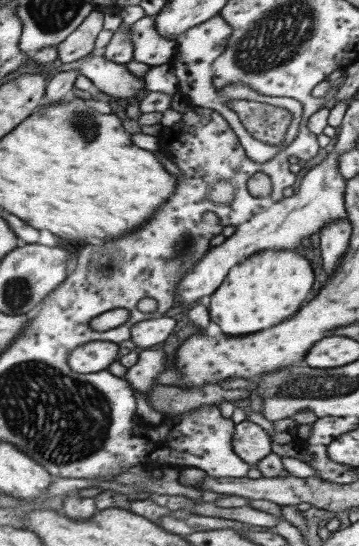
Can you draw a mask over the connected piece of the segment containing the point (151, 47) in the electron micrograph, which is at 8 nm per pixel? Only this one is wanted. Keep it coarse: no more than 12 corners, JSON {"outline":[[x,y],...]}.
{"outline":[[154,17],[129,25],[132,58],[168,63],[177,42],[161,37]]}

